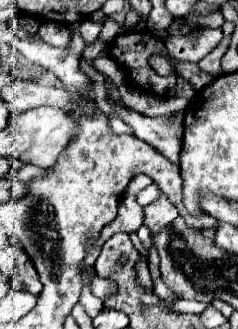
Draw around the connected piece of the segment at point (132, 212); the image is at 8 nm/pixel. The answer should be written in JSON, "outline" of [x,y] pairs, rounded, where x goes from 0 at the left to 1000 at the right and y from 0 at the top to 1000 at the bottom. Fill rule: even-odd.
{"outline":[[[567,532],[567,544],[550,544],[550,556],[542,556],[542,568],[534,568],[534,581],[525,581],[525,593],[517,593],[517,605],[508,605],[508,617],[500,617],[500,647],[492,647],[483,672],[458,678],[458,684],[433,696],[416,733],[399,733],[391,751],[382,751],[374,769],[366,769],[357,805],[366,805],[374,824],[382,824],[391,799],[399,799],[399,787],[382,787],[382,781],[408,781],[408,775],[416,775],[424,745],[433,745],[475,708],[500,708],[500,702],[517,702],[517,708],[559,708],[559,702],[576,702],[576,696],[601,684],[601,635],[592,635],[584,617],[576,617],[576,587],[584,587],[584,574],[601,574],[609,562],[634,562],[634,556],[643,556],[643,544],[626,544],[618,532]]]}

